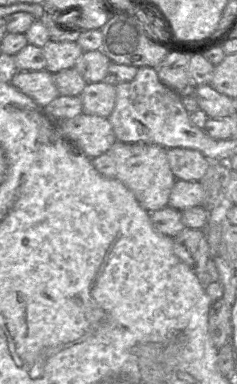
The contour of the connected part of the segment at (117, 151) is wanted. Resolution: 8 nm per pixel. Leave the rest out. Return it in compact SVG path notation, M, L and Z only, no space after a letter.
M116 141L105 153L110 154L115 162L115 178L133 192L145 210L148 212L157 211L168 206L169 196L176 177L170 168L164 147L157 144Z

